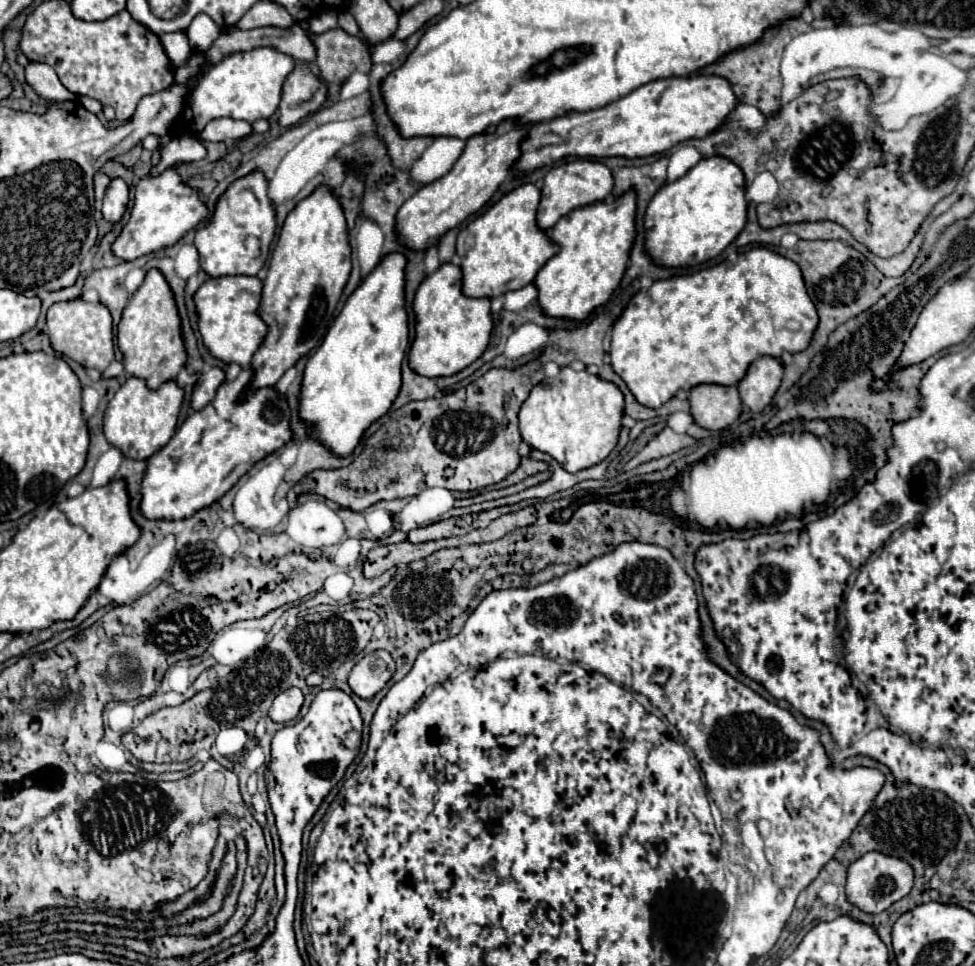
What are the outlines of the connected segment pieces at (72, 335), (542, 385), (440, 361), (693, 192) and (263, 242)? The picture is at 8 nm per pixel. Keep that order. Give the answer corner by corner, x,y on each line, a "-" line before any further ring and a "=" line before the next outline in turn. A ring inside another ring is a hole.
82,298
74,302
58,302
48,308
46,314
46,334
52,348
58,354
68,356
70,360
82,364
84,368
96,368
104,372
114,360
114,334
112,334
112,314
102,302
92,304
=
560,368
558,376
544,378
534,386
518,412
522,440
534,450
550,454
566,472
578,472
602,462
618,442
624,414
622,392
588,372
=
452,262
440,264
440,268
438,268
436,272
428,274
428,276
422,280
420,288
416,290
416,298
414,298
414,314
416,314
418,322
416,322
416,338
414,338
414,344
412,344
412,348
410,348
410,368
412,368
414,372
422,374
422,376
428,376
428,378
452,376
452,374
464,370
464,368
466,368
468,364
472,364
474,360
478,360
478,358
482,356
482,352
486,350
486,346
488,346
490,332
492,332
492,326
494,326
494,324
492,324
492,316
490,316
490,298
468,298
468,296
464,296
464,294
462,294
462,268
460,268
458,264
452,264
=
724,156
702,158
682,178
664,184
646,210
646,250
660,266
694,266
718,256
746,224
744,172
=
260,170
234,180
218,198
210,222
196,230
194,244
200,252
202,270
208,276
256,276
264,266
276,232
276,210
268,198
268,180

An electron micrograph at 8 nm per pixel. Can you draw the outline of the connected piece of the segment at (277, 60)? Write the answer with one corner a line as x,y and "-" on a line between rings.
272,46
230,54
222,62
214,64
208,70
208,76
204,76
190,92
184,110
186,130
198,134
210,120
224,118
224,116
234,120
246,120
246,122
274,116
282,100
282,84
286,76
294,70
294,66
296,66
294,58
282,54
280,50
274,50

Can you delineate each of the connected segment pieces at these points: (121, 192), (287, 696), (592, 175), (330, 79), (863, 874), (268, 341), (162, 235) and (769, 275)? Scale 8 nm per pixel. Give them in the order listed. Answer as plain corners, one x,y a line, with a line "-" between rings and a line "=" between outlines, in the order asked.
112,178
112,182
106,188
102,204
102,214
106,220
118,222
122,218
128,204
128,186
122,178
=
290,688
290,690
284,690
282,694
278,694
270,706
270,718
274,722
290,722
298,716
300,708
302,708
302,692
300,688
=
576,158
572,162
566,162
562,166
554,166
546,176
544,176
544,186
542,186
542,200
538,208
538,226
542,230
550,230
562,214
568,214
570,210
578,206
586,206
586,202
596,202
604,200
614,188
614,178
612,172
606,164
592,160
592,158
=
334,28
314,36
312,40
318,50
316,66
328,84
344,84
356,70
364,74
370,72
370,48
358,36
346,34
342,28
=
870,852
870,854
864,854
848,868
846,898
860,910
878,914
878,912
884,912
894,902
898,902
900,898
908,896
912,886
914,886
914,870
910,870
908,862
902,862
902,858
890,858
886,854
=
318,186
286,216
270,258
260,302
260,318
268,324
268,334
252,360
252,388
274,386
290,366
320,344
334,318
350,270
352,248
342,206
338,206
338,198
328,186
=
174,168
164,170
156,178
142,178
136,188
130,220
124,224
118,238
112,242
112,254
124,262
134,262
144,254
176,244
188,230
196,228
206,216
208,210
200,202
198,192
182,184
=
750,248
740,254
734,266
722,262
694,274
656,280
648,290
634,294
612,326
608,356
612,370
626,382
634,398
642,406
658,408
678,390
690,390
698,384
738,384
758,356
780,358
784,350
804,350
816,324
818,314
806,294
798,264
768,248

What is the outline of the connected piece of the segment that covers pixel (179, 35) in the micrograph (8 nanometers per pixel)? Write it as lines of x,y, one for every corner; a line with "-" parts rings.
184,30
180,32
168,32
168,34
160,34
160,42
166,50
166,56
170,58
170,62
178,68
178,66
184,66
190,56
194,54
194,48
186,36

